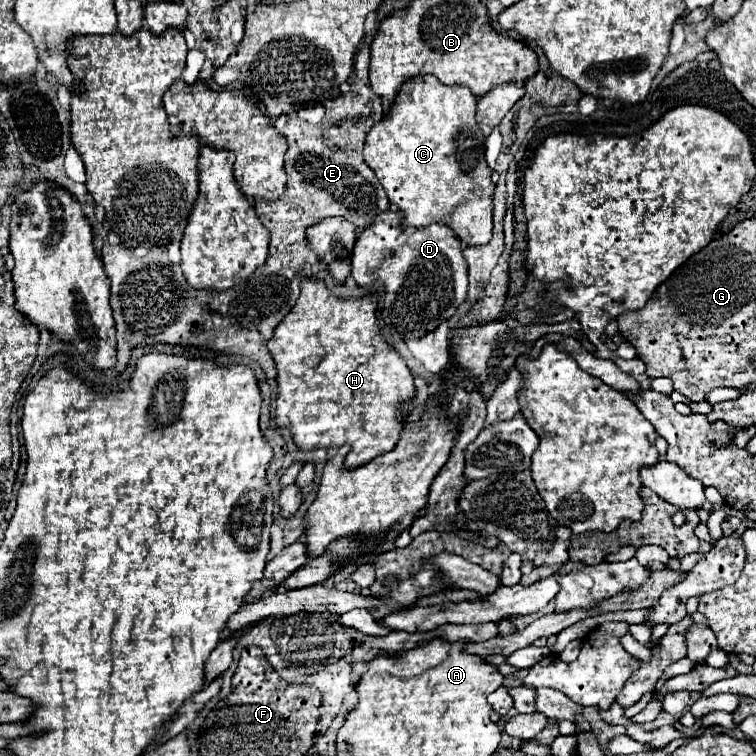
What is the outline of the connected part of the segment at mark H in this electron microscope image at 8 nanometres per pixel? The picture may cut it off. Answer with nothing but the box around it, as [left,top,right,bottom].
[268,279,416,469]

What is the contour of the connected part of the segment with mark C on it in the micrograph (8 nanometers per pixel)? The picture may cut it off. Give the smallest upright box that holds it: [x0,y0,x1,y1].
[364,75,492,247]

